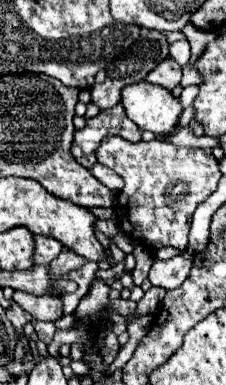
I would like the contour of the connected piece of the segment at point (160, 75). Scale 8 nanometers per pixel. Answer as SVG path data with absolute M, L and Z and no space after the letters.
M164 58L162 64L156 64L156 68L146 76L146 82L172 90L174 86L180 84L180 78L182 78L182 66L174 58Z

